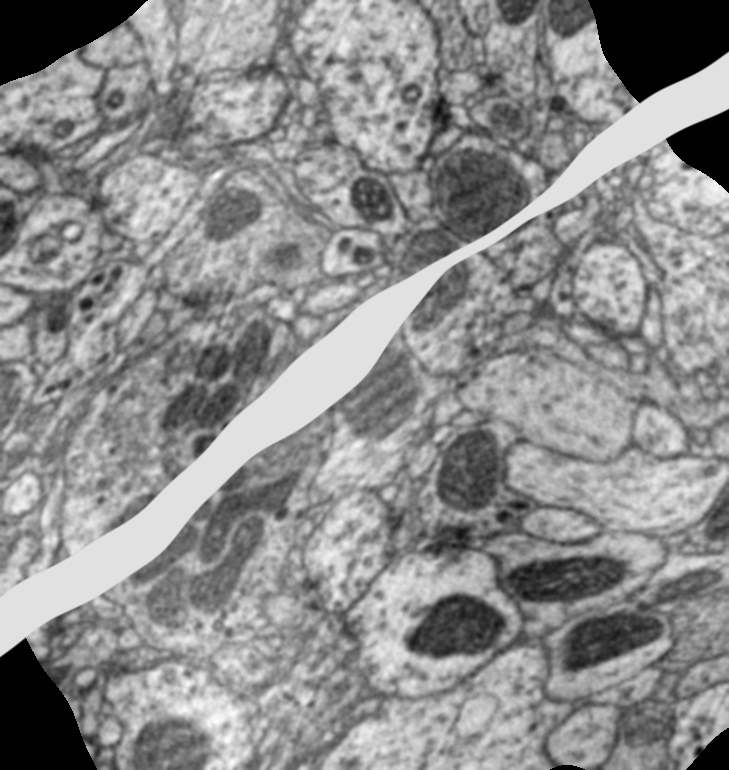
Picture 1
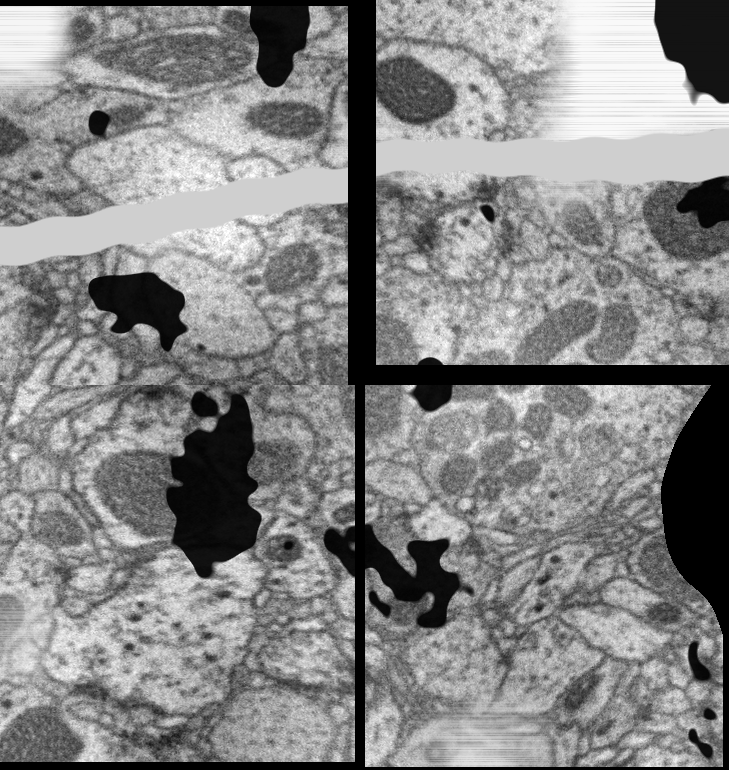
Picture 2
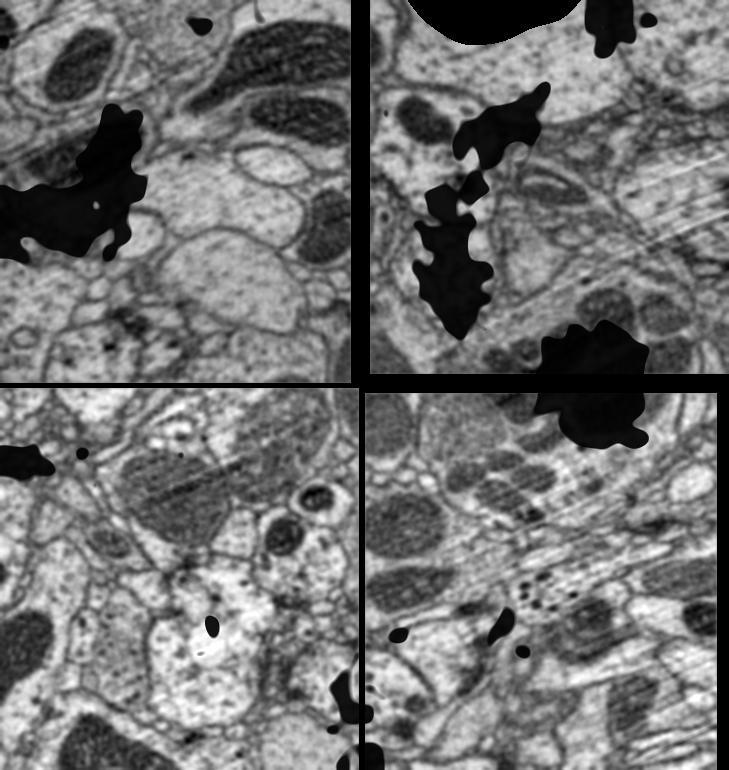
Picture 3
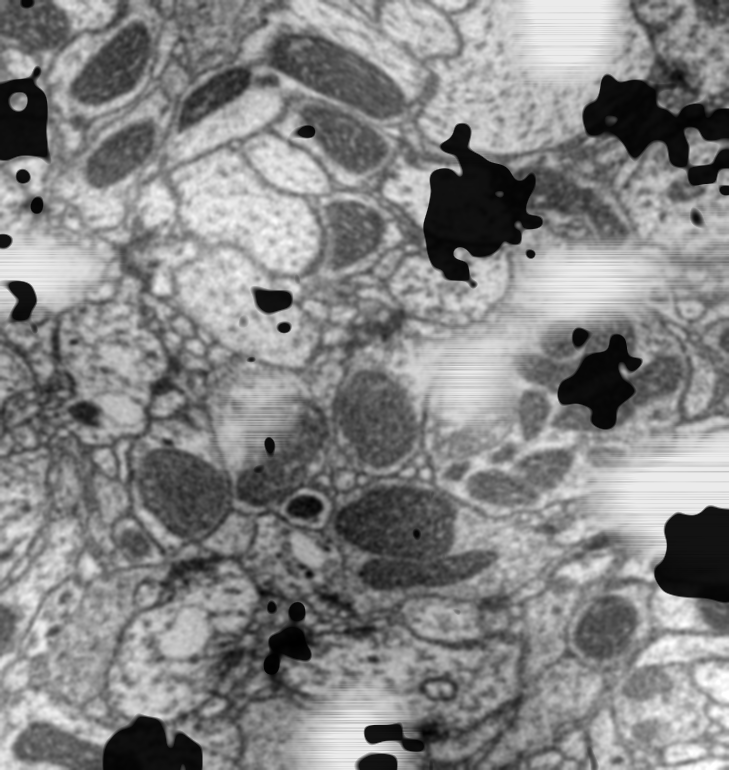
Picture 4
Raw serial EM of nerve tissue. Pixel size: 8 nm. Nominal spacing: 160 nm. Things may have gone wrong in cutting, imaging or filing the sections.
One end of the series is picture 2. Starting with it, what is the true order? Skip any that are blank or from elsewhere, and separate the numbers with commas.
2, 1, 3, 4

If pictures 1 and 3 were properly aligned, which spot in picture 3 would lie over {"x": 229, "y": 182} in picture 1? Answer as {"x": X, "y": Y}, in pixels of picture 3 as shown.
{"x": 374, "y": 624}

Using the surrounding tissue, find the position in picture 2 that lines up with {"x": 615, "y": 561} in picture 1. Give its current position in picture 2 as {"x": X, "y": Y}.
{"x": 240, "y": 121}

